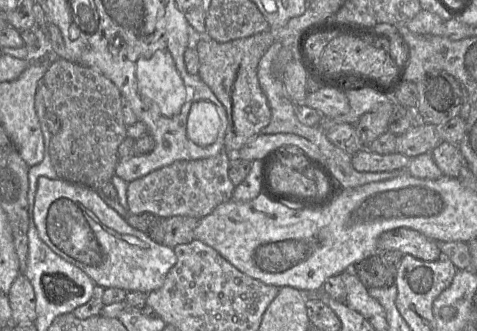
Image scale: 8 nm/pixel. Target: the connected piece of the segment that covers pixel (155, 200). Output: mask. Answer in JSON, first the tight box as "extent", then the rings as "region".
{"extent":[127,151,234,219],"region":[[[222,151],[216,156],[176,161],[127,185],[128,212],[134,215],[153,214],[164,219],[189,216],[201,219],[217,206],[232,199],[234,184],[229,178],[230,155]]]}

